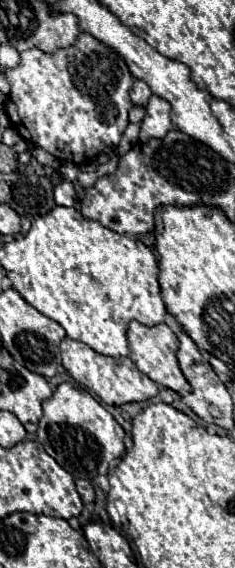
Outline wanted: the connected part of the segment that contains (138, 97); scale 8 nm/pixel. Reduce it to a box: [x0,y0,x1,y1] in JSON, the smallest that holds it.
[129,81,151,107]

